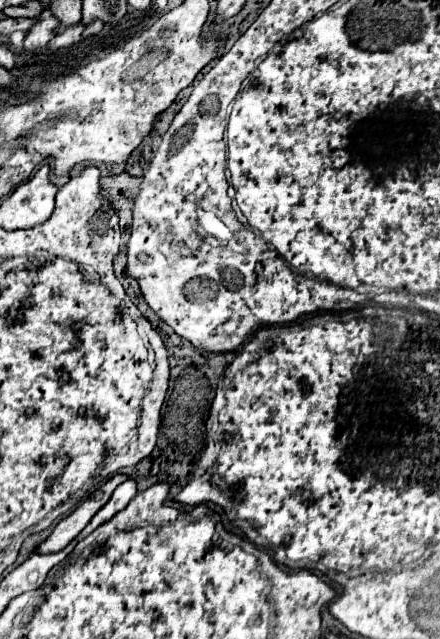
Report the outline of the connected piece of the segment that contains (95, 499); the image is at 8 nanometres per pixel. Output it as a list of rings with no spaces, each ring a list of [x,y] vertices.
[[[122,474],[112,476],[100,490],[96,490],[96,492],[92,494],[90,500],[86,500],[84,504],[80,504],[70,516],[62,518],[62,520],[56,524],[56,528],[52,530],[52,534],[50,534],[44,542],[40,542],[34,552],[38,552],[38,554],[50,554],[50,552],[62,550],[72,538],[76,538],[76,536],[80,534],[80,530],[82,530],[82,528],[92,520],[92,516],[110,500],[110,496],[112,496],[112,492],[116,490],[116,486],[120,486],[124,480],[128,480],[128,478],[122,476]]]

